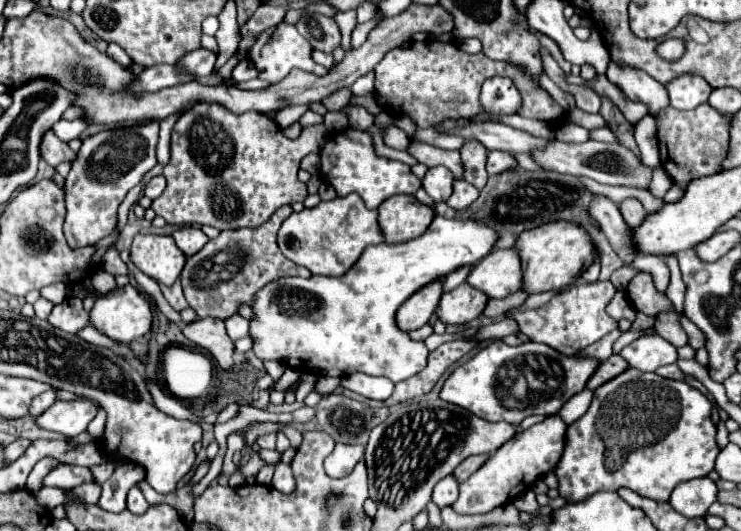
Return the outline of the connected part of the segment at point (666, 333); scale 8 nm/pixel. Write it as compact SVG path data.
M669 311L669 313L661 313L655 319L653 329L657 331L657 335L661 335L663 339L667 339L669 343L673 343L677 349L685 347L689 343L687 333L681 329L680 314L677 311Z

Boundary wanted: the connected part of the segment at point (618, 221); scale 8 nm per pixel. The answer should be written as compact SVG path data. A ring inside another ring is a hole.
M593 195L589 213L599 221L601 231L605 233L605 237L609 239L609 243L617 251L617 255L623 259L623 263L629 265L635 259L635 255L633 255L633 249L629 249L629 245L625 245L625 231L629 227L625 223L625 219L621 217L617 205L609 197Z

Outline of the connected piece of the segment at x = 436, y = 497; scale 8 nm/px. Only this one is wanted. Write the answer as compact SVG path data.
M453 475L441 479L433 489L433 501L437 503L439 509L449 507L457 499L457 495L459 495L459 481Z

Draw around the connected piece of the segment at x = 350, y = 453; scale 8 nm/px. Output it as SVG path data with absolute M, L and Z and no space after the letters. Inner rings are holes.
M337 443L333 453L325 459L325 471L329 477L345 477L353 471L357 461L363 457L365 447L363 445L347 445Z

